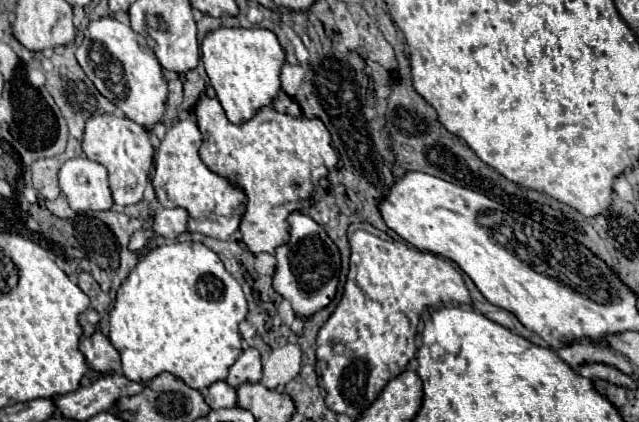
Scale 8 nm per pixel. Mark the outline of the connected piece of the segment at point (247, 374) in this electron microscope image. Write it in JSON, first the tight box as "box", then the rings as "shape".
{"box":[226,348,262,388],"shape":[[[246,348],[234,366],[228,372],[226,382],[234,388],[238,388],[244,382],[260,382],[262,378],[262,364],[260,364],[260,354],[256,348]]]}

